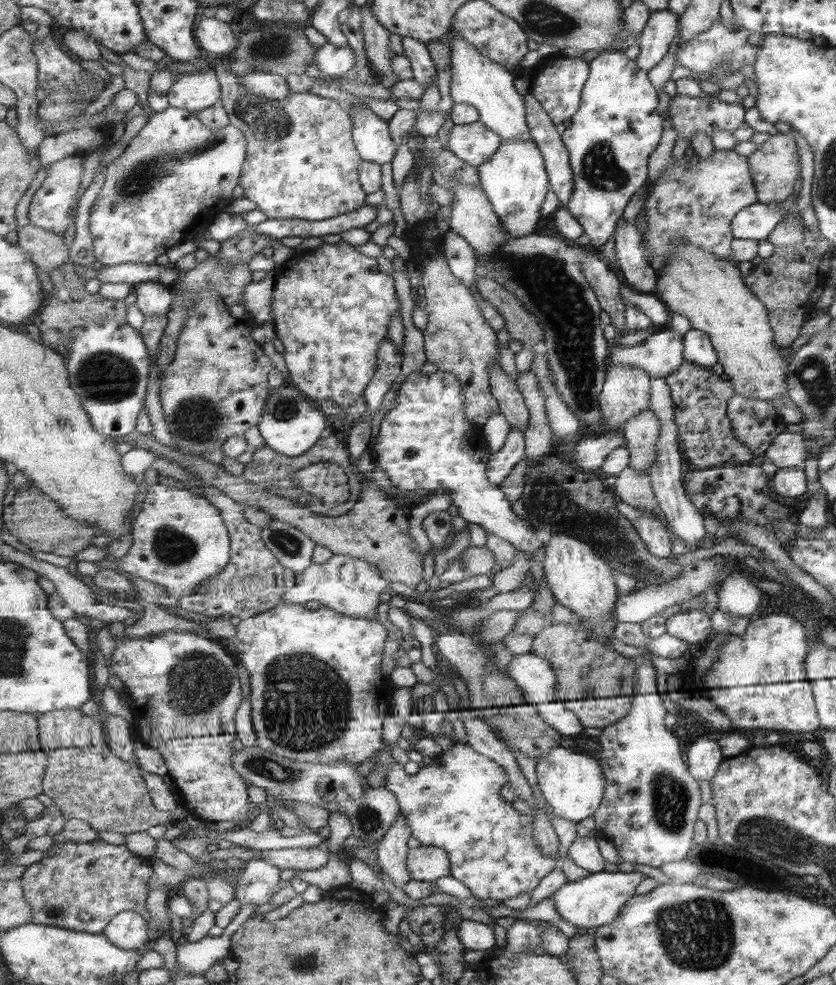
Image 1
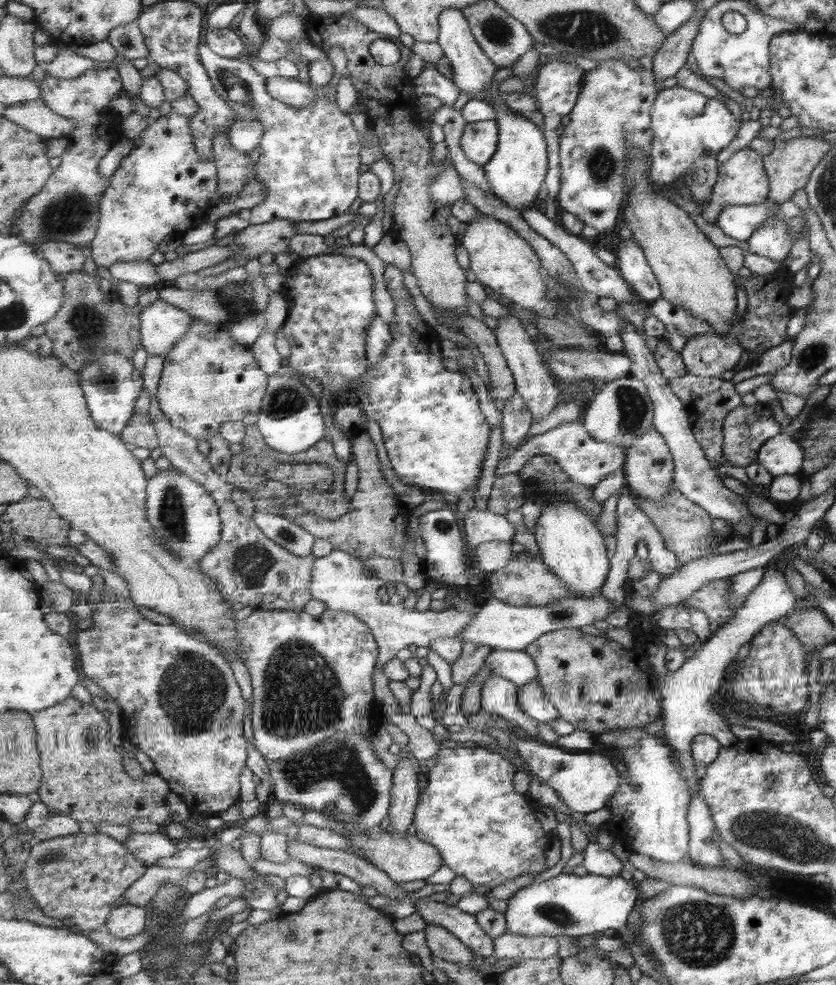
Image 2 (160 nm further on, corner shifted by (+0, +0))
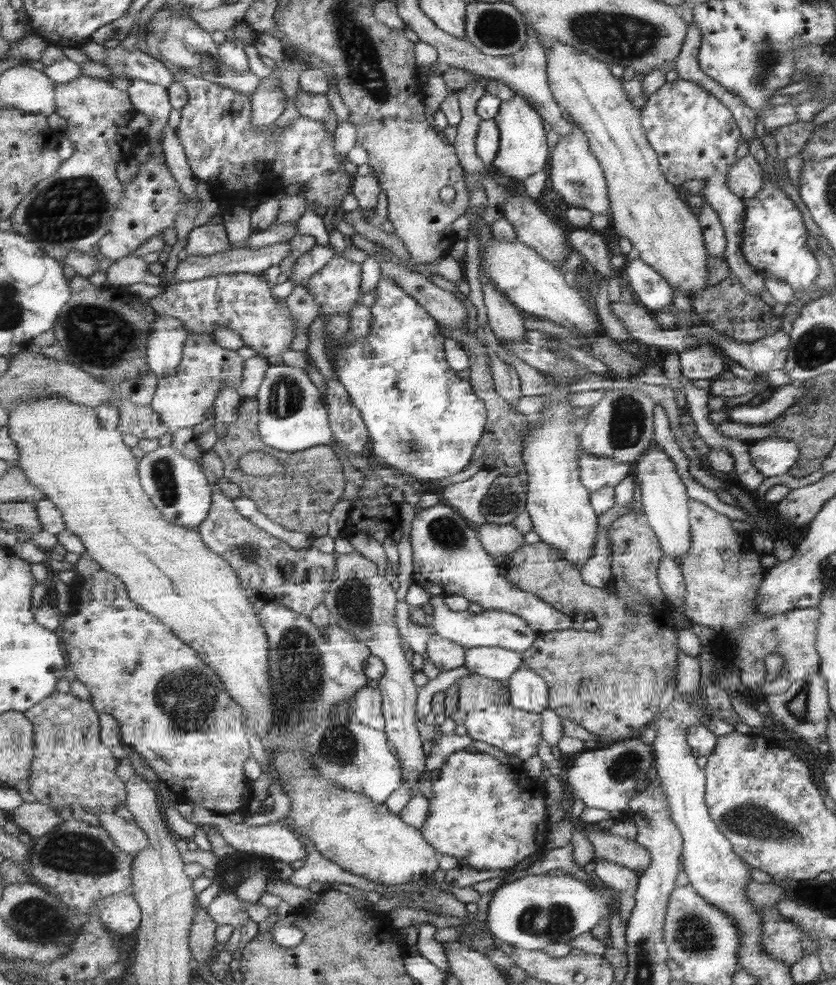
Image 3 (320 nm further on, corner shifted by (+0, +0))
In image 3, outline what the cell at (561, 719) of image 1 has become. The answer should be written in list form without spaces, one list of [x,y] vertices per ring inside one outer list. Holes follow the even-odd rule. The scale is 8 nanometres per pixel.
[[[523,664],[507,681],[511,706],[532,713],[550,708],[549,685],[535,669]]]

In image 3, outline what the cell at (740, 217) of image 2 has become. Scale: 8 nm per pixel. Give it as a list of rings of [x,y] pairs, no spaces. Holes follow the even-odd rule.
[[[687,79],[666,82],[652,94],[642,108],[643,127],[651,146],[658,152],[662,171],[669,182],[680,185],[686,180],[703,180],[702,200],[714,211],[721,223],[726,238],[724,260],[730,275],[734,276],[741,288],[751,296],[759,297],[764,290],[763,277],[747,262],[740,253],[741,231],[743,226],[744,204],[728,189],[726,173],[735,162],[735,150],[739,144],[739,130],[731,118],[730,110],[723,106],[699,83]]]

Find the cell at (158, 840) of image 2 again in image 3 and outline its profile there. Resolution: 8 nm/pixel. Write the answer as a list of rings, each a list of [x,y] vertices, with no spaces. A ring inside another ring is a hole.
[[[99,814],[101,827],[105,828],[120,850],[136,854],[149,848],[149,836],[135,822],[117,814]]]

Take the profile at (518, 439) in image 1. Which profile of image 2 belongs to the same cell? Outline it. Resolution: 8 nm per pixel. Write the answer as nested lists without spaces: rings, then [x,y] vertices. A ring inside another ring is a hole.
[[[517,393],[509,398],[502,415],[504,441],[511,446],[517,446],[533,426],[535,419],[533,411],[527,406],[523,396]]]

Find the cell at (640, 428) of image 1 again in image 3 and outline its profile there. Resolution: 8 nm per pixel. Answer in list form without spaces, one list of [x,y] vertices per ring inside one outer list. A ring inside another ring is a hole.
[[[656,443],[633,466],[632,474],[641,488],[642,508],[662,544],[662,549],[677,560],[690,547],[690,514],[685,486],[676,474],[671,458]]]

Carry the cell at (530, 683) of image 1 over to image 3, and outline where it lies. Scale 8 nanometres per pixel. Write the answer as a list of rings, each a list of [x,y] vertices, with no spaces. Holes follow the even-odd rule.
[[[482,646],[466,652],[467,669],[504,682],[523,664],[523,653],[501,647]]]

